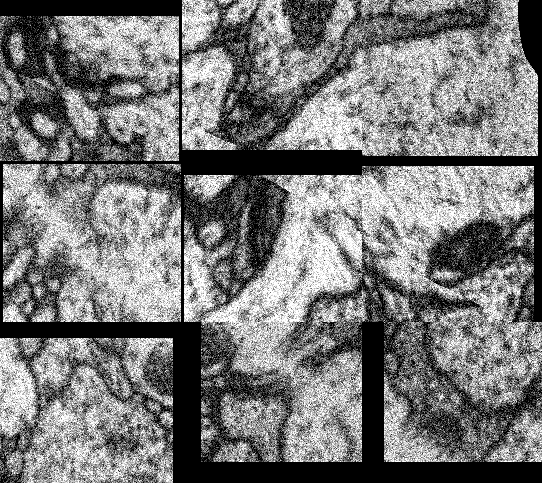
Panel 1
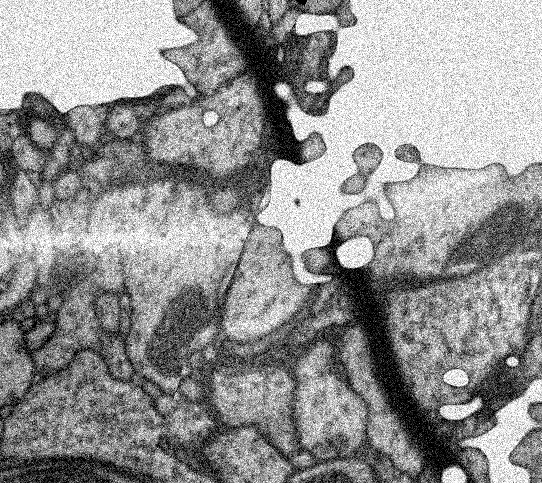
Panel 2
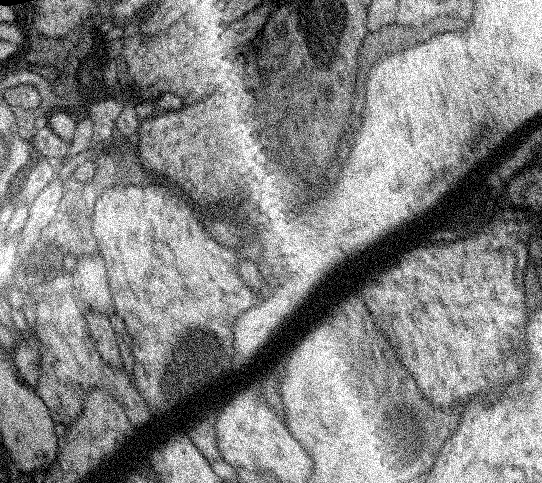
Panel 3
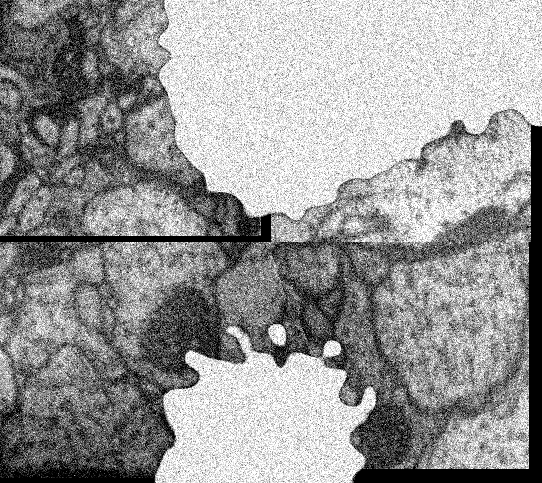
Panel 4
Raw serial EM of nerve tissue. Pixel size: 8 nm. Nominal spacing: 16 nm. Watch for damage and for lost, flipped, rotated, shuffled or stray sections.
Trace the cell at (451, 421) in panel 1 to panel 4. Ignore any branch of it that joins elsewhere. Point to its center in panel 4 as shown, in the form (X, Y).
(391, 436)

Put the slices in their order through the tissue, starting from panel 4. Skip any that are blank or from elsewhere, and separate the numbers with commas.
4, 3, 2, 1

